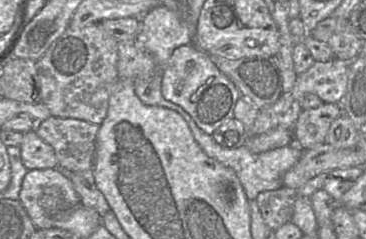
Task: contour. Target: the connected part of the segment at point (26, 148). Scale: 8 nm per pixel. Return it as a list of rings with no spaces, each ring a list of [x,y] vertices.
[[[35,128],[23,135],[20,150],[22,163],[28,170],[58,167],[54,149],[36,134]]]

